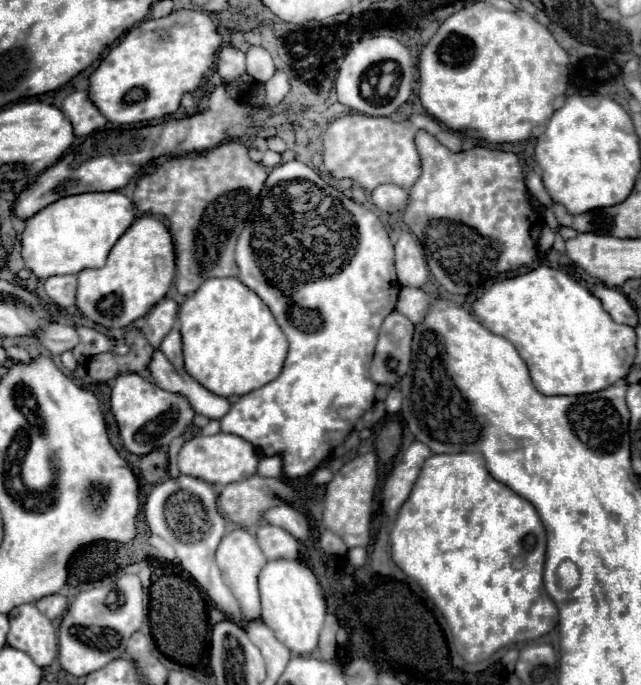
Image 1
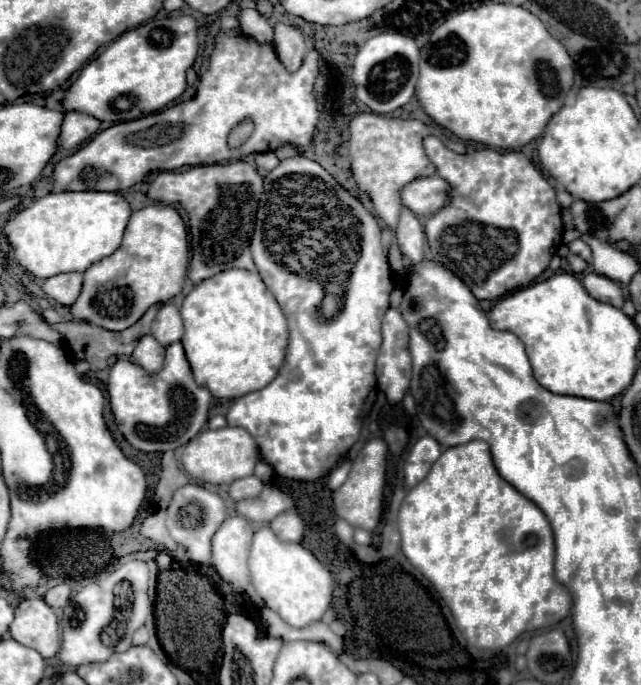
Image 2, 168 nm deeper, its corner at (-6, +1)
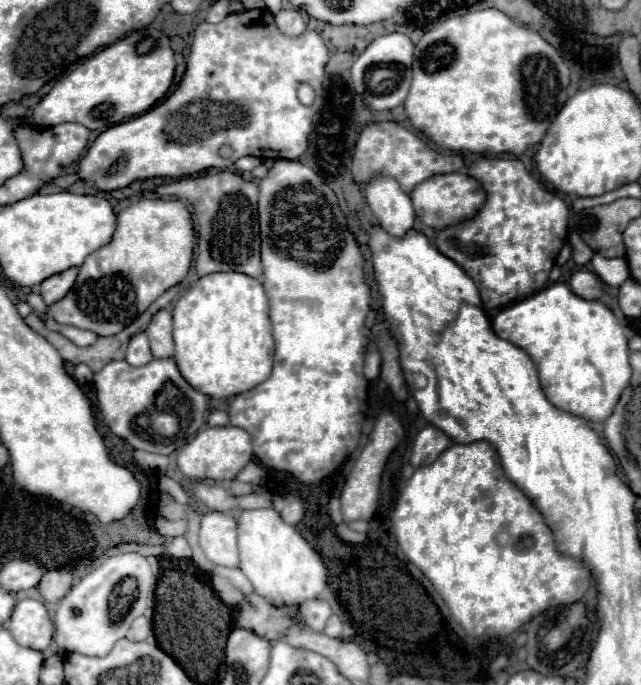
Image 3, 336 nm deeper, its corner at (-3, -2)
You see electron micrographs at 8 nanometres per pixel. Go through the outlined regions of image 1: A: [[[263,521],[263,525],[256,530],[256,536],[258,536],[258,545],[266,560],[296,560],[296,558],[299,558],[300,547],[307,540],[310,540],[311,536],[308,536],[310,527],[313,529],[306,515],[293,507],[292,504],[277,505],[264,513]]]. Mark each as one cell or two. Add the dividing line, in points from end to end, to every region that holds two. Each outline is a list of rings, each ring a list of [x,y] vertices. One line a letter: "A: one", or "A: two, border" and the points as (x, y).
A: two, border (264, 522), (282, 527), (301, 544)

